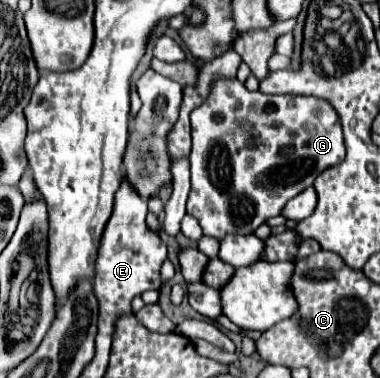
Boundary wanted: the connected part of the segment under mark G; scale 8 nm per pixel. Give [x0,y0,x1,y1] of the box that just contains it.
[186,77,346,239]

